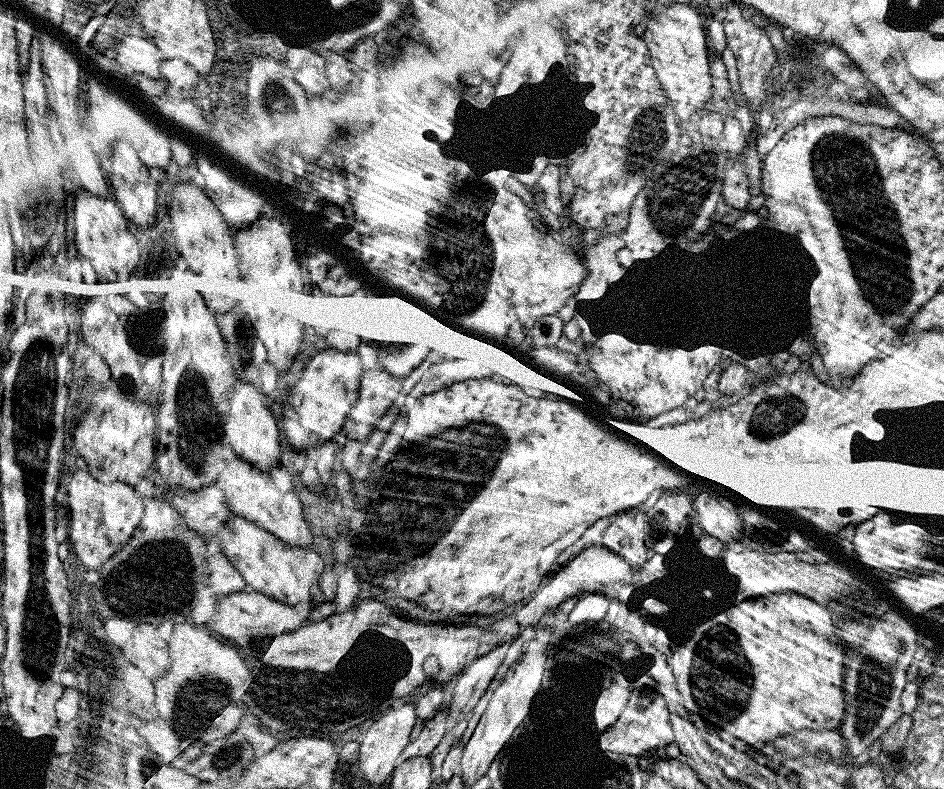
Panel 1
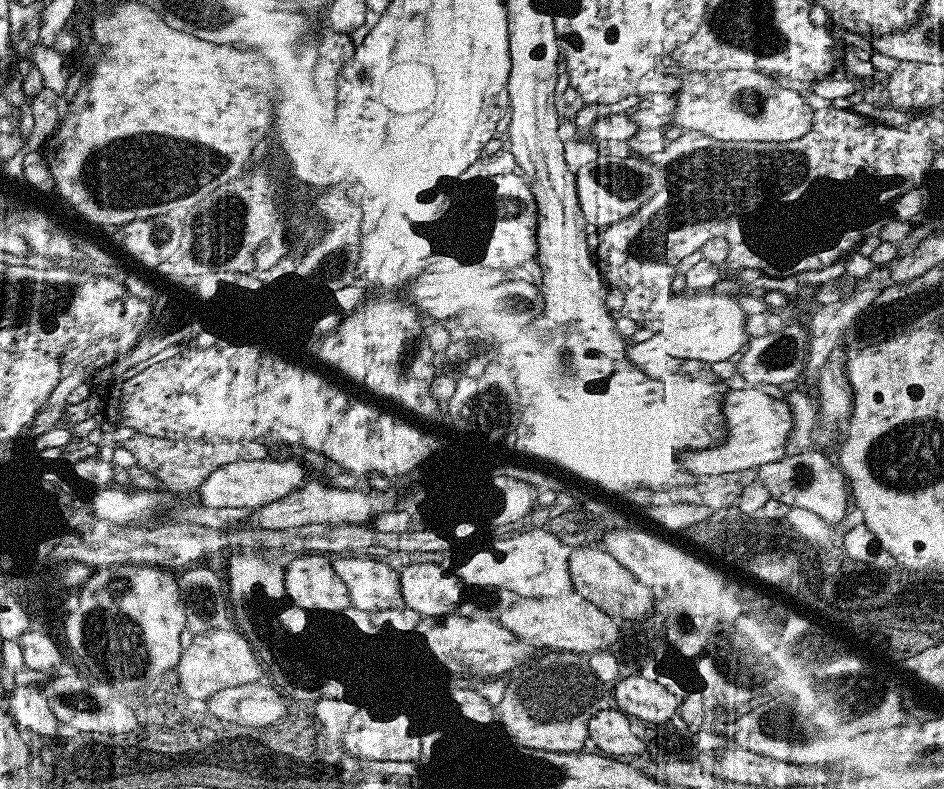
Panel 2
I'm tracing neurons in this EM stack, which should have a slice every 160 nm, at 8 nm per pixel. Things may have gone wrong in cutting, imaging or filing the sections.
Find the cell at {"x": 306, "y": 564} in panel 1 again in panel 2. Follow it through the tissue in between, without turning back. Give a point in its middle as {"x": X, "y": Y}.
{"x": 310, "y": 582}

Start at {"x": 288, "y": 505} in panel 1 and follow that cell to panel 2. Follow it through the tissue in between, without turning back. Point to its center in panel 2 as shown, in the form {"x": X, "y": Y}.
{"x": 373, "y": 588}

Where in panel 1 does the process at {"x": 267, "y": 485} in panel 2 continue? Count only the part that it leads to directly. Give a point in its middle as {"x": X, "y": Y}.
{"x": 386, "y": 740}

